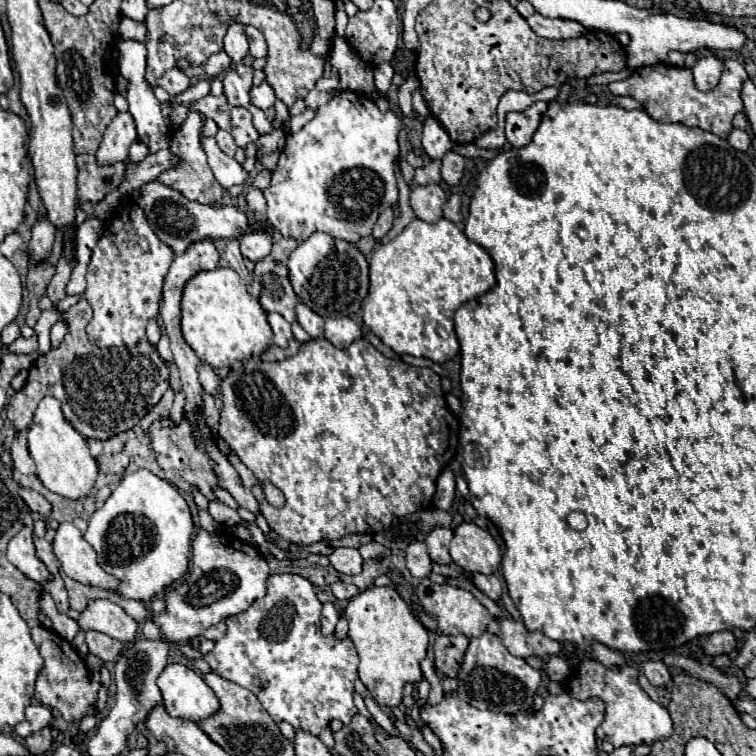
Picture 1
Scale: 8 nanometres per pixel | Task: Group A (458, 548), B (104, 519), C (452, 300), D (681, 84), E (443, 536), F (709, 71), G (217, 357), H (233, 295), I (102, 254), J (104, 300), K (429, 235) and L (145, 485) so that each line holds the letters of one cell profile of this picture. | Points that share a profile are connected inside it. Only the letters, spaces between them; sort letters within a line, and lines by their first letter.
A
B L
C K
D
E
F
G H
I J

